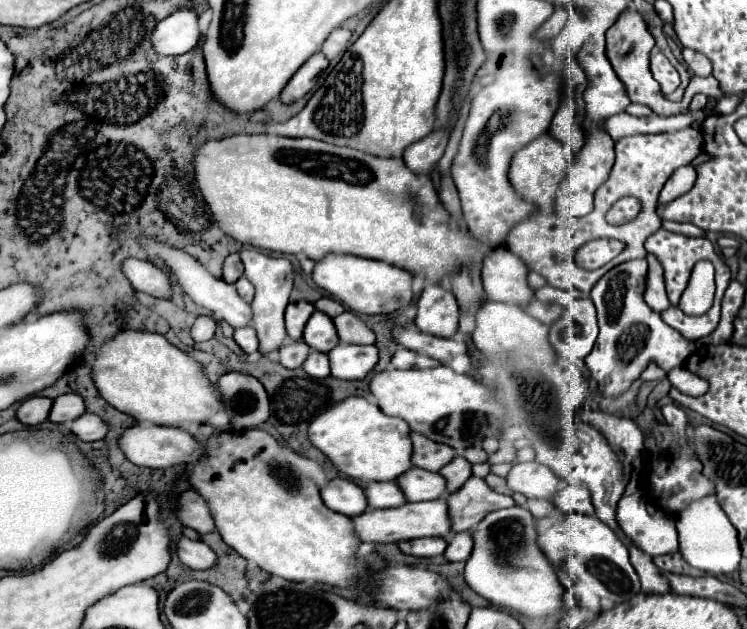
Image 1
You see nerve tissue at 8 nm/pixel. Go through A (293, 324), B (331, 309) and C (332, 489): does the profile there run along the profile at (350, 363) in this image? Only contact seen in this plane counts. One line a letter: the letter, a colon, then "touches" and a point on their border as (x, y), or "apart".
A: apart
B: apart
C: apart

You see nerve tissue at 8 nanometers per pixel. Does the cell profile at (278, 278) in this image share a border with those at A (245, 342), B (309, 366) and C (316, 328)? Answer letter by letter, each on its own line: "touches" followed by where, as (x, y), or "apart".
A: touches (257, 339)
B: apart
C: apart

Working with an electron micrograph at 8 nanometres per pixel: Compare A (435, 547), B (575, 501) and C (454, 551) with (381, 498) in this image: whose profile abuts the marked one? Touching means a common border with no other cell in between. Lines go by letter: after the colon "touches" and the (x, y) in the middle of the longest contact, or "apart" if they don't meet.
A: apart
B: apart
C: apart

